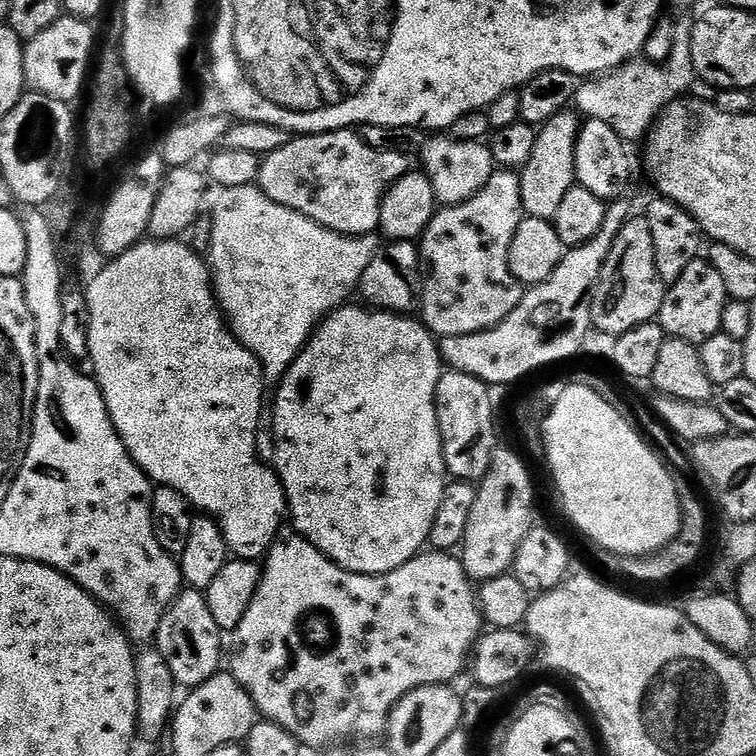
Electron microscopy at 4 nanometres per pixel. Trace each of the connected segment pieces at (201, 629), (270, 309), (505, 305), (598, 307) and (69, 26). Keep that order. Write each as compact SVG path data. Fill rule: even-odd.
M184 590L166 610L156 631L154 648L166 660L175 683L181 689L191 690L221 671L220 639L222 633L210 615L207 595L200 590Z
M259 186L226 188L219 195L220 197L216 200L216 209L212 212L212 241L208 244L208 252L206 251L206 263L212 274L212 290L216 294L217 305L228 325L228 329L236 335L236 340L240 345L246 350L250 350L250 354L254 354L254 358L259 360L265 381L279 382L288 372L289 366L298 358L300 351L308 344L308 340L316 331L317 326L322 323L324 317L329 316L331 312L335 312L347 301L344 299L351 292L355 293L359 289L362 274L366 270L366 266L370 266L370 258L374 258L376 253L378 241L375 239L377 237L372 234L343 236L334 230L326 230L326 226L318 226L318 222L314 222L286 206L278 206L278 202L266 198L266 194Z
M497 170L474 198L461 204L441 207L426 226L418 241L420 250L420 286L418 289L418 316L433 336L478 334L498 326L518 306L522 285L510 270L508 255L514 230L524 221L520 177L512 170Z
M647 219L625 220L622 230L618 230L618 238L614 238L614 246L610 246L610 252L606 254L598 282L592 287L592 328L605 332L608 338L615 338L626 334L626 330L634 330L634 326L653 323L660 315L665 291L656 272L654 244Z
M62 14L54 26L42 30L38 38L27 41L24 44L24 78L27 87L32 92L41 92L43 96L65 102L72 102L83 88L85 91L90 76L88 59L92 56L92 27L87 20Z

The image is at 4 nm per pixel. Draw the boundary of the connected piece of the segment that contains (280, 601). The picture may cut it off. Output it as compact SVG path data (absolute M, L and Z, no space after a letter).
M291 535L277 536L276 541L263 557L260 585L254 598L250 598L250 606L246 606L246 612L242 614L242 622L236 627L234 633L236 641L232 644L232 665L230 665L232 676L242 686L242 690L250 696L257 713L288 733L305 749L332 748L335 744L346 743L347 740L368 742L371 741L368 740L371 736L383 737L388 727L390 710L394 710L394 706L398 706L398 702L406 698L410 690L418 690L418 686L451 685L452 679L463 668L465 671L472 655L472 647L482 635L482 617L473 581L468 579L464 567L460 565L455 555L435 550L425 550L410 562L398 566L398 570L390 570L386 574L363 576L357 572L347 572L346 569L339 568L333 560L323 556L305 536Z

